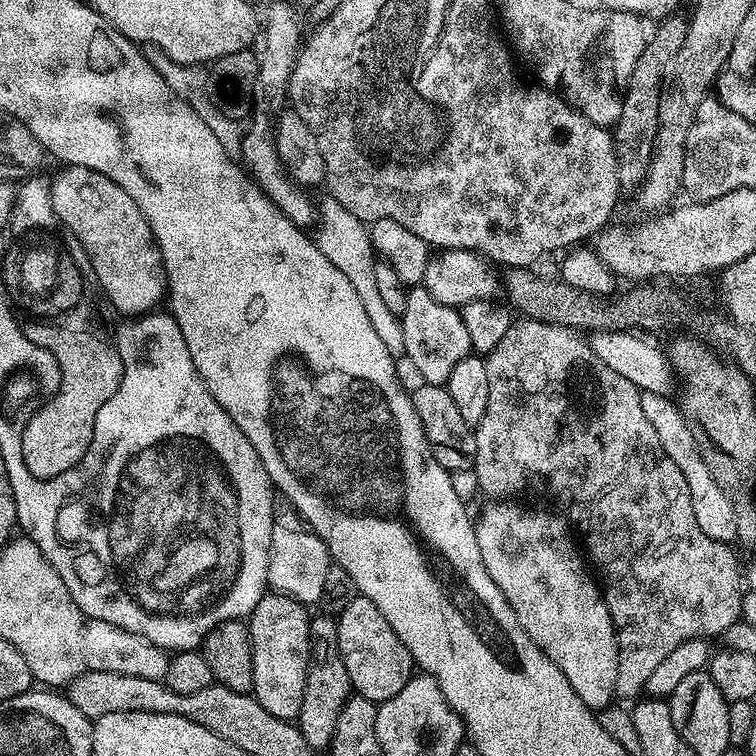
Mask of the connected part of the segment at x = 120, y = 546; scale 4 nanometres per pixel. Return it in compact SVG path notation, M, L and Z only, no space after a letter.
M160 311L144 314L144 336L132 336L132 344L128 344L128 364L124 372L136 372L136 376L132 376L132 380L122 380L118 394L110 398L102 410L98 410L95 439L87 458L82 458L80 468L72 472L64 484L42 492L42 496L36 498L36 506L16 510L16 522L21 529L24 527L23 535L34 541L54 570L58 570L58 578L66 582L66 590L70 590L74 602L88 620L110 622L154 642L159 648L186 652L199 649L204 643L204 635L214 626L251 616L254 606L258 606L260 599L266 595L274 485L266 474L266 466L262 466L262 458L258 458L258 450L250 446L250 438L246 438L230 414L218 406L214 394L210 394L198 374L186 346L186 338L182 338L182 330L178 330L178 322L167 311Z

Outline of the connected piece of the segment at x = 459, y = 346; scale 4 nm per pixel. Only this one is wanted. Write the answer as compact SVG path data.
M422 286L407 289L400 325L404 335L404 356L412 359L423 383L447 385L450 370L472 352L470 334L466 334L459 311L438 302L438 298L431 296Z

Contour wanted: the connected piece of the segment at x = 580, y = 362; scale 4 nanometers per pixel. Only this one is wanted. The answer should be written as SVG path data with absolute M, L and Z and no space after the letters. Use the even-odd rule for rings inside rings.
M531 318L517 319L506 330L502 342L494 346L492 352L487 353L484 361L486 378L490 385L490 399L486 401L486 414L482 414L479 424L475 425L476 434L476 484L489 496L489 501L504 502L509 498L516 498L519 492L524 492L528 484L538 491L548 491L558 503L561 504L563 515L569 525L577 533L584 535L583 547L586 556L594 565L597 573L604 572L602 591L604 601L610 610L612 625L616 628L616 645L618 646L618 678L616 679L616 696L632 702L647 689L650 682L650 673L665 660L670 653L682 646L682 642L703 640L705 638L723 637L724 631L734 626L740 619L740 598L742 595L742 564L736 561L736 556L729 545L718 542L714 538L706 538L698 522L694 519L694 505L690 502L690 490L686 487L686 478L682 478L682 470L670 462L666 450L662 450L662 442L658 442L658 434L654 426L650 426L645 412L642 411L642 398L640 389L622 378L598 354L594 354L591 343L575 328L563 328L557 324L547 324L541 320Z

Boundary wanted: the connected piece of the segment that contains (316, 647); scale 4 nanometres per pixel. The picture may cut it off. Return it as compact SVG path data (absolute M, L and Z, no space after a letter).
M313 615L308 622L310 626L310 658L308 659L306 690L302 694L302 710L298 717L298 727L308 745L317 750L329 747L334 726L338 724L338 714L352 692L350 674L346 674L346 662L342 662L342 654L338 650L336 621L335 615Z

